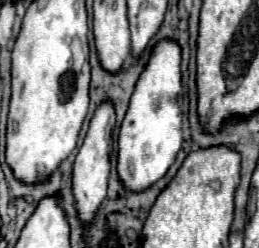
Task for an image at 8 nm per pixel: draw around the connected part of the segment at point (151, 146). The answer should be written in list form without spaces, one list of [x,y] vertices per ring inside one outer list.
[[[158,42],[150,62],[140,74],[130,98],[128,112],[118,136],[118,178],[130,192],[144,192],[154,186],[174,164],[182,146],[182,86],[180,86],[180,48],[176,42]]]

